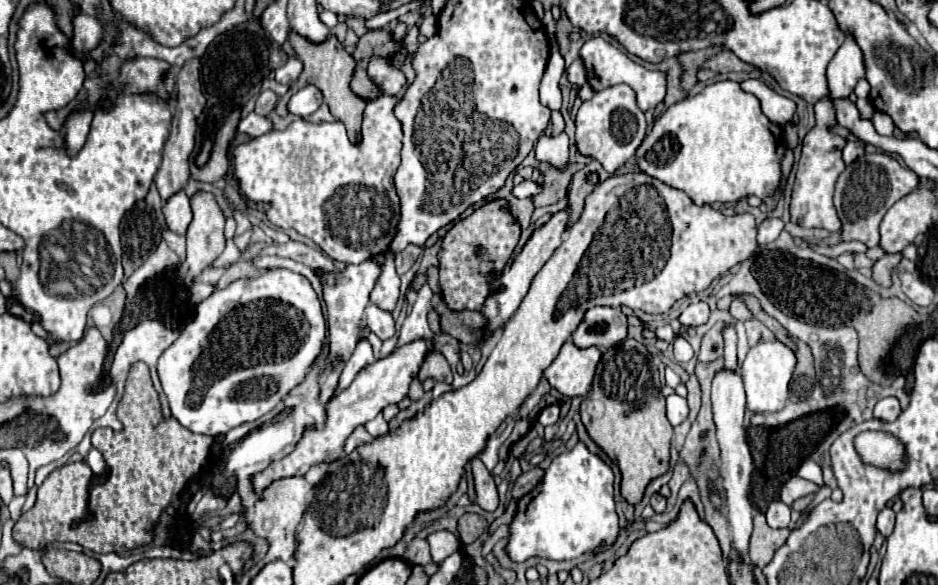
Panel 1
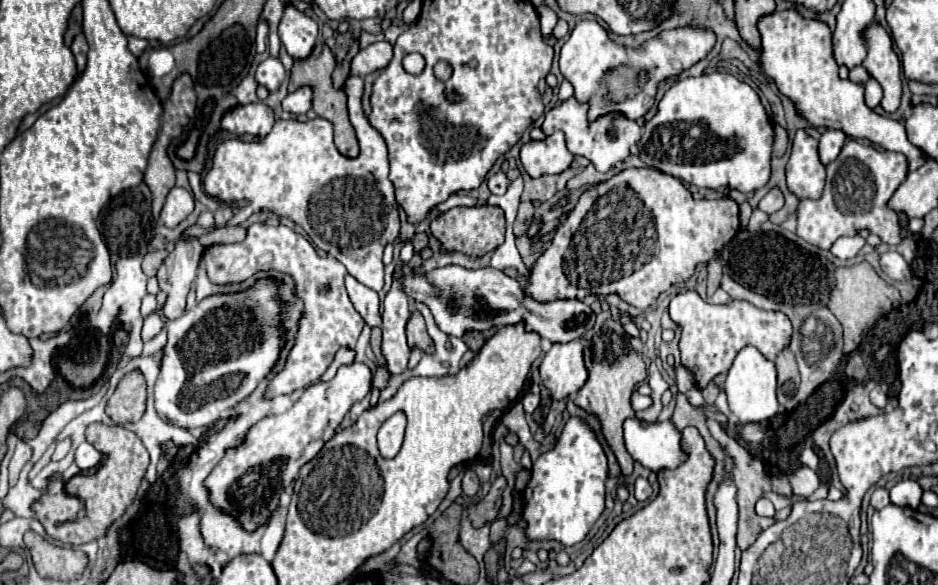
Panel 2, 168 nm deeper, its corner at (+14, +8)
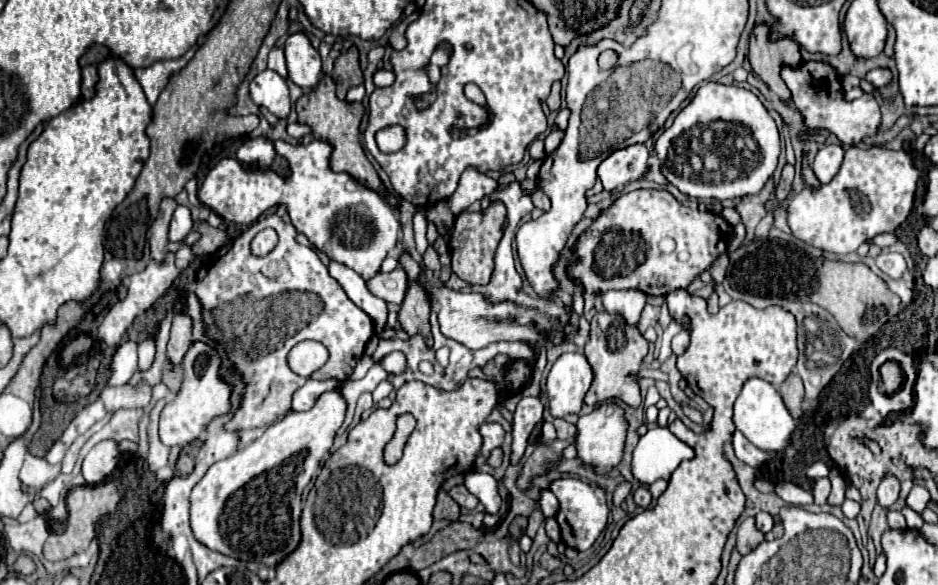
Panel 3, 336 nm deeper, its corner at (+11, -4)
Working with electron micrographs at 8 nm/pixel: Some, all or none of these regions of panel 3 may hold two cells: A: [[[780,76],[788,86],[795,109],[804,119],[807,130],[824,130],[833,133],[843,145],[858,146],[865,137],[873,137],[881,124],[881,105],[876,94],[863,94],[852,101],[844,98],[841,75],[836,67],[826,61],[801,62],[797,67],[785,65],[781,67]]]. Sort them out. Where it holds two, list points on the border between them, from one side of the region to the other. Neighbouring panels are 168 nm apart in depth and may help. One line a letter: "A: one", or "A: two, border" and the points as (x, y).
A: one

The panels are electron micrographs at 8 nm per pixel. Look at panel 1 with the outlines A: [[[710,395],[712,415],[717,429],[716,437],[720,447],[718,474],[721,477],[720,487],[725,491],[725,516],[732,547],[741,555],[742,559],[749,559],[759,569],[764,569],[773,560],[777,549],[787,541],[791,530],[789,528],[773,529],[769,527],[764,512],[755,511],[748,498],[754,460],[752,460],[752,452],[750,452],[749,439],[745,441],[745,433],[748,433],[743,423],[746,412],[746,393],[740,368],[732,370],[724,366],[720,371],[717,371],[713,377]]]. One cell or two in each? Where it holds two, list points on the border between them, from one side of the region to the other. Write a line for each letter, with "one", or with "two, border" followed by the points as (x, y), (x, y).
A: two, border (755, 511), (747, 548), (747, 556), (749, 558)

